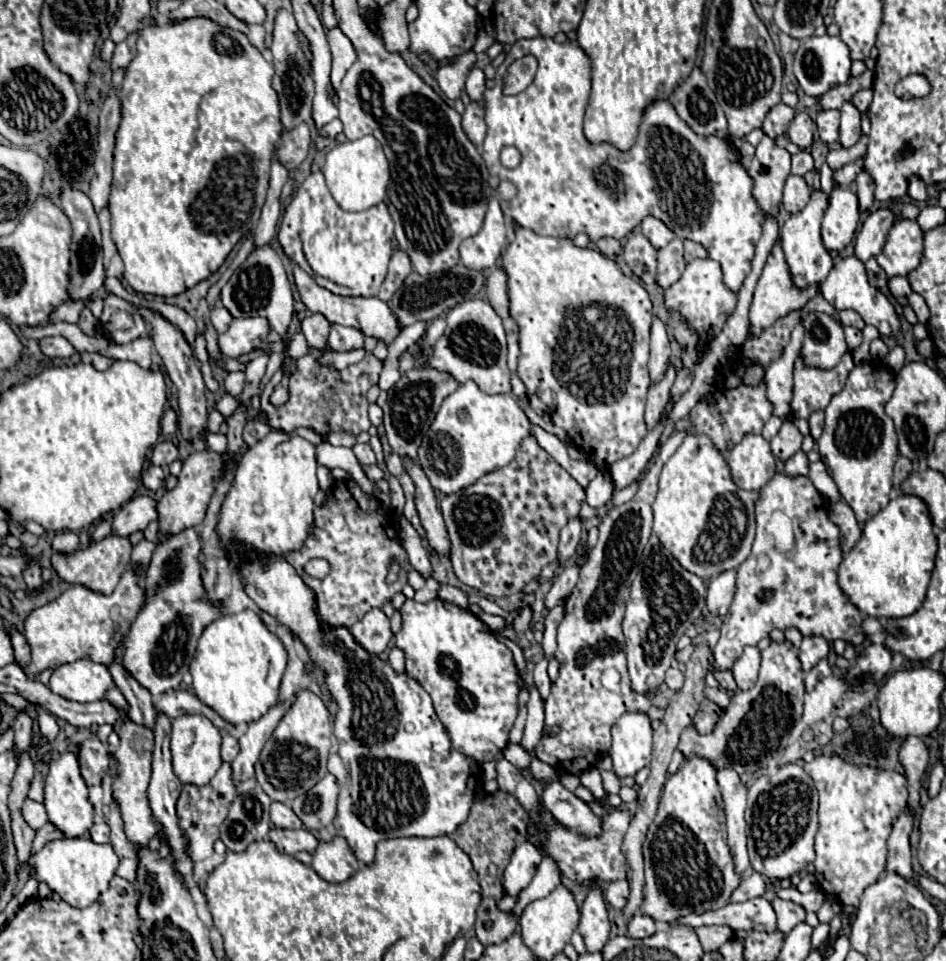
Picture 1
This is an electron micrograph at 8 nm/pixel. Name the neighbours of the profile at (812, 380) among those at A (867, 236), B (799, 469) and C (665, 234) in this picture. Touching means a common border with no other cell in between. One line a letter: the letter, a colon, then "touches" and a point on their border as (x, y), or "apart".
A: apart
B: apart
C: apart

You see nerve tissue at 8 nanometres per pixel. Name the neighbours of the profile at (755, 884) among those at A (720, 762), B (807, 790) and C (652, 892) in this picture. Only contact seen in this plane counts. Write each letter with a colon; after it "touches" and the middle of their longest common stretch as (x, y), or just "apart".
A: apart
B: touches (758, 872)
C: touches (735, 889)

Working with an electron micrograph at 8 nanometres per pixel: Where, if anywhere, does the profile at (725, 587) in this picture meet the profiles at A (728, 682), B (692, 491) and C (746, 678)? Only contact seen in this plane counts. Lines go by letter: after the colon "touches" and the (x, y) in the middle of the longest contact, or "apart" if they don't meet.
A: apart
B: touches (721, 573)
C: apart

